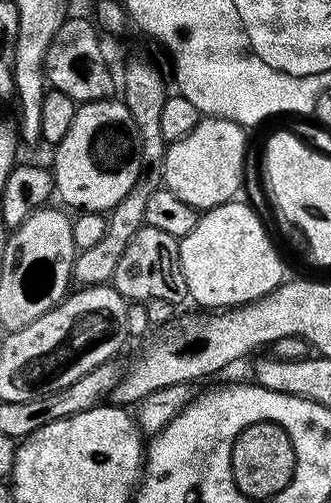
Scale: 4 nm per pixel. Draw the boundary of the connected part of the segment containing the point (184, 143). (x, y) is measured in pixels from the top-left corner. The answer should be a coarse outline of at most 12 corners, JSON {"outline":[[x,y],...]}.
{"outline":[[201,117],[167,143],[163,189],[197,212],[233,201],[245,127]]}

